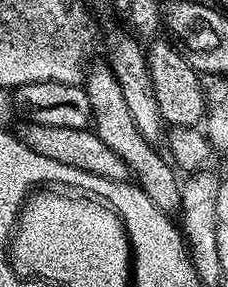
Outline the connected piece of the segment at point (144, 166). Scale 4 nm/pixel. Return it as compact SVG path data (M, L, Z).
M101 61L94 67L90 66L85 72L83 86L87 97L91 101L93 114L92 130L96 131L99 141L103 141L117 156L123 157L128 165L130 174L136 184L141 186L143 193L155 201L155 205L166 213L177 213L181 209L181 183L177 179L178 172L174 164L166 156L157 153L158 148L139 133L139 125L135 125L130 110L127 109L127 100L123 97L123 89L119 89L119 81L115 73L109 68L108 62Z

